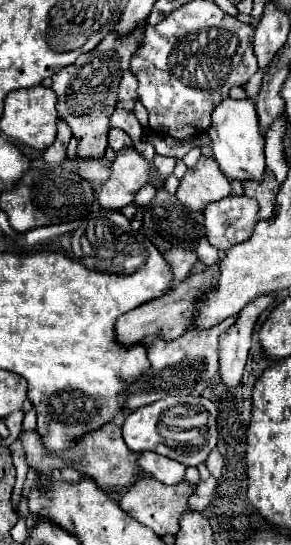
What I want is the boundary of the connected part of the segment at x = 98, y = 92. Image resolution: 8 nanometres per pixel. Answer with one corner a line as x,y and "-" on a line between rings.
136,27
130,35
116,35
114,31
104,37
104,41
98,43
92,51
80,55
76,63
64,67
52,77
52,89
58,97
56,109
58,117
68,123
72,129
72,135
78,139
78,155
88,159
100,159
104,157
104,151
108,147
108,123
110,115
114,113
116,97
118,97
118,85
130,67
130,59
144,37
144,27

